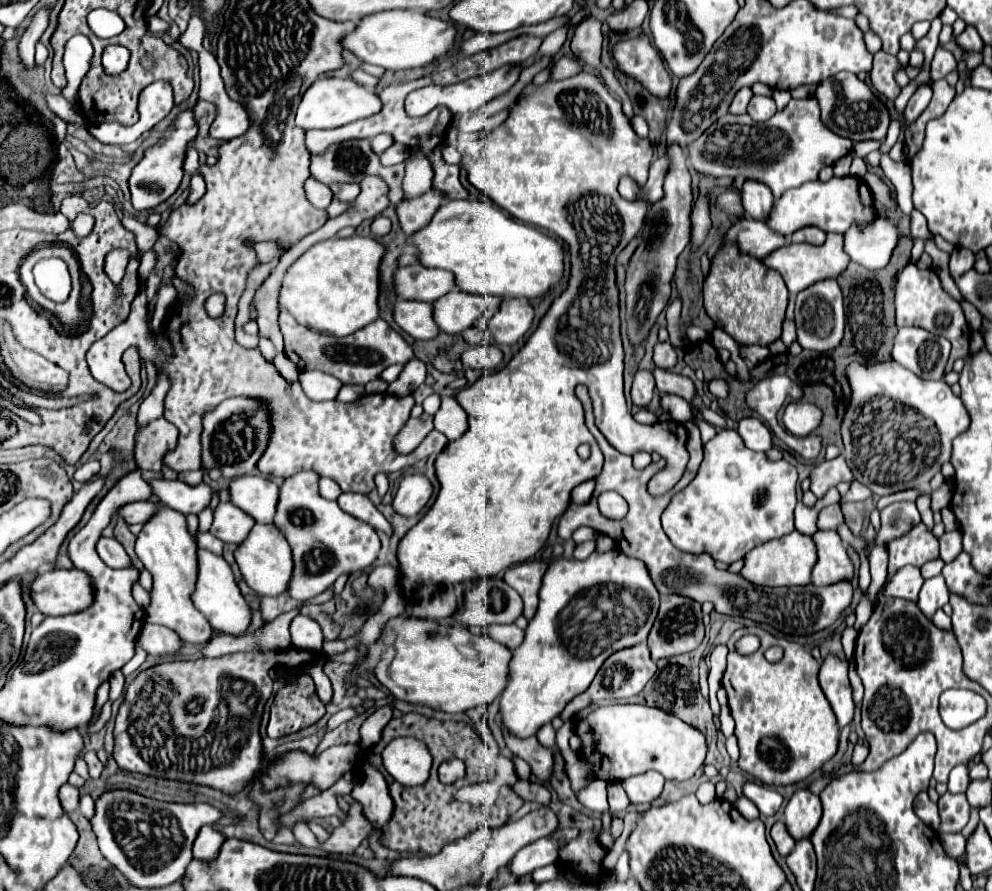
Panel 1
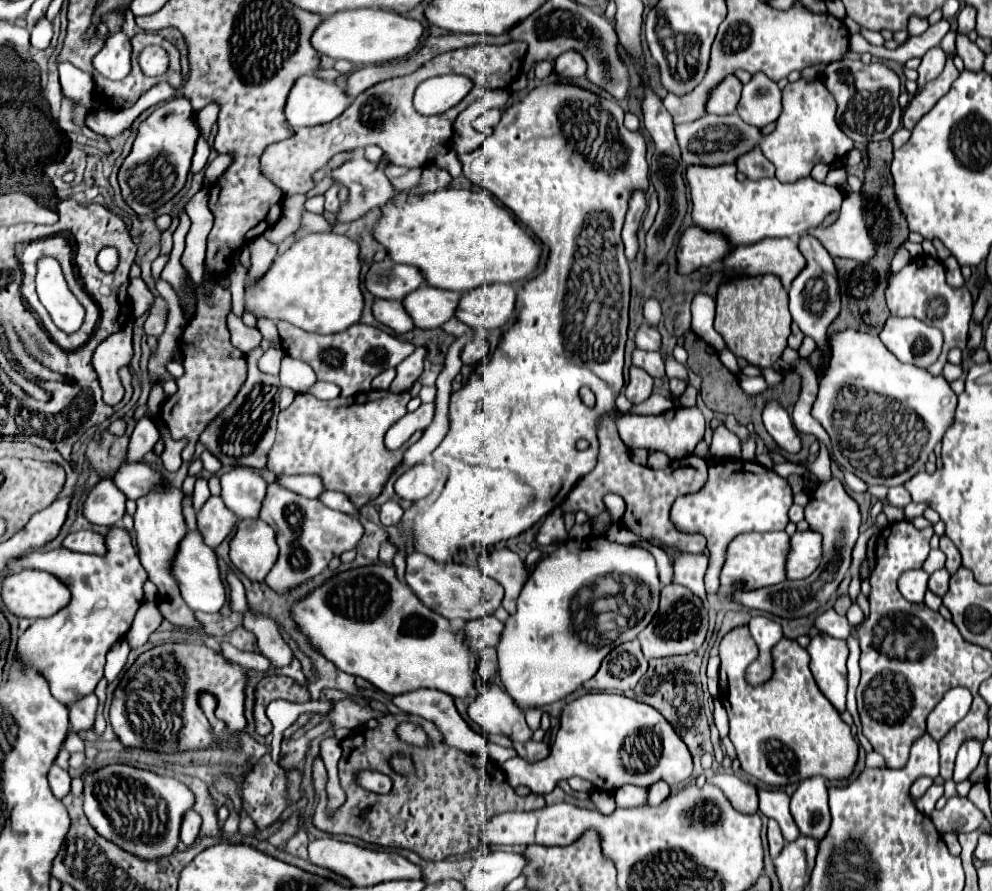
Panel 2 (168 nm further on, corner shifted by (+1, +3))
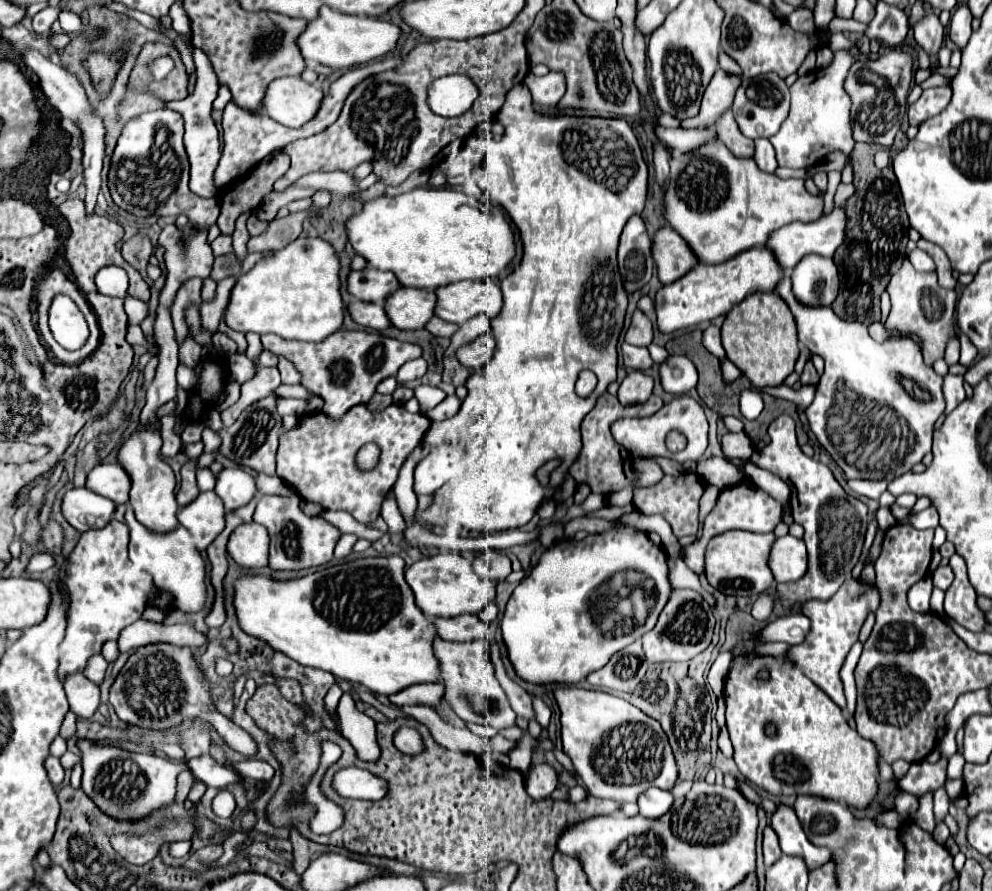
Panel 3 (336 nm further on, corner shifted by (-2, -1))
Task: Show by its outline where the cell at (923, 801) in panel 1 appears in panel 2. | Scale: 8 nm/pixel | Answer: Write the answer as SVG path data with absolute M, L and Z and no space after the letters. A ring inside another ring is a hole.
M918 778L914 784L912 784L912 788L910 788L910 794L914 796L914 798L918 798L918 796L922 796L930 786L934 784L934 780L932 778Z

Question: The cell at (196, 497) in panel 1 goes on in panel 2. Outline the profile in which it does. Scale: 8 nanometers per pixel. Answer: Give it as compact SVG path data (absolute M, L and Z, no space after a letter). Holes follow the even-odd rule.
M128 462L122 464L114 476L112 482L118 486L120 492L124 492L126 498L130 500L138 500L142 494L146 494L150 488L160 486L164 480L164 476L160 472L156 472L154 468L140 464L140 462Z

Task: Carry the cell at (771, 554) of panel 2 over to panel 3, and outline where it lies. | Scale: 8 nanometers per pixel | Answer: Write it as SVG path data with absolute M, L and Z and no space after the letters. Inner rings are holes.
M731 530L727 534L715 536L705 552L707 562L705 576L709 584L727 596L755 596L769 590L775 582L773 572L769 568L769 554L775 538L777 536L773 532L753 534L743 530Z

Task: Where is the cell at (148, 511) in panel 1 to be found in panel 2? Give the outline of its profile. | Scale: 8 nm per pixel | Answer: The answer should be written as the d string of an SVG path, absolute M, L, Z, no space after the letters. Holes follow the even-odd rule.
M102 478L88 492L82 506L82 514L90 524L112 526L122 520L126 512L124 504L126 504L126 496L108 478Z

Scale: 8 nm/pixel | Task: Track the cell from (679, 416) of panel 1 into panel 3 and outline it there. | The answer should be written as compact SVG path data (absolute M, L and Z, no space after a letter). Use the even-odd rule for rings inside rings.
M669 356L659 372L665 392L675 396L687 394L697 384L697 368L687 356Z

